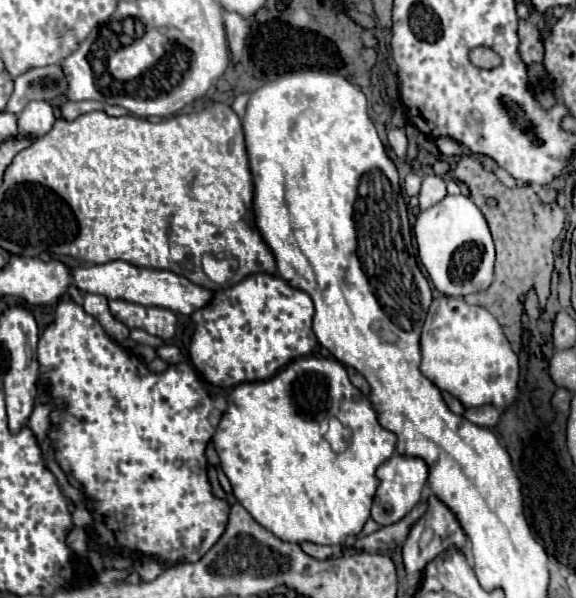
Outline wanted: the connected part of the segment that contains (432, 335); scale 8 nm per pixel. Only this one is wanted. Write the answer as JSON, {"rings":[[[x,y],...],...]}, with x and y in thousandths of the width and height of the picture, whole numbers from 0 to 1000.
{"rings":[[[753,498],[733,545],[729,589],[729,622],[760,652],[795,666],[806,682],[854,676],[872,686],[899,662],[899,595],[889,589],[865,535],[833,512],[816,512],[802,498]]]}

